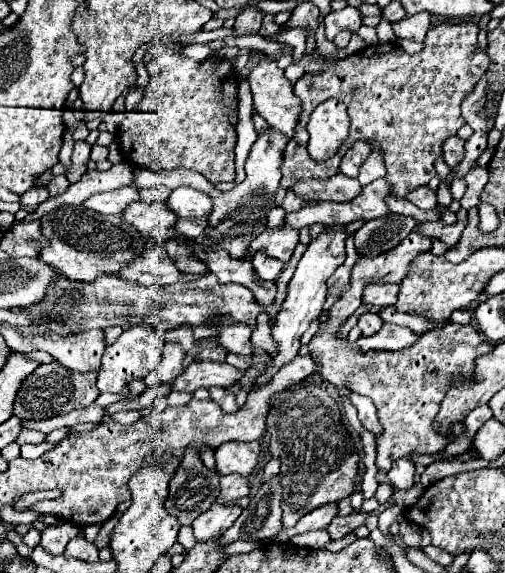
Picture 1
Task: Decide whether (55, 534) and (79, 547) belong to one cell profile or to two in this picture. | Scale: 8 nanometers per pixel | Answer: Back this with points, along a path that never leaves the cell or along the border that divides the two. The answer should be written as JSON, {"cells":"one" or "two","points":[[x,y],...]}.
{"cells":"two","points":[[63,554],[63,552],[66,550],[66,547],[68,546],[68,543],[72,539],[75,539],[77,536],[81,534]]}

